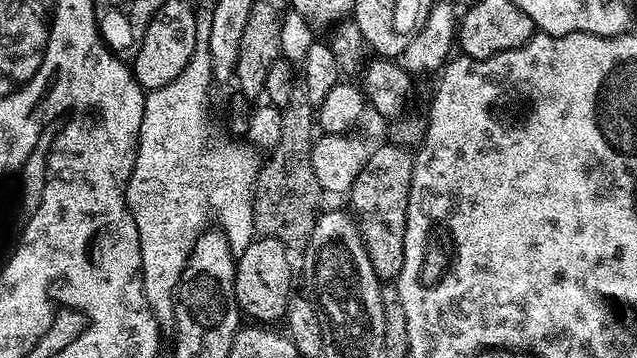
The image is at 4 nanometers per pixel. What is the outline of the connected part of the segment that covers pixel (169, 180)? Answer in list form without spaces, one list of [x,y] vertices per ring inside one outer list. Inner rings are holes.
[[[198,17],[198,34],[195,51],[190,62],[180,71],[176,79],[167,86],[151,89],[146,93],[144,119],[140,123],[136,163],[132,167],[130,181],[126,185],[126,206],[130,209],[140,237],[140,259],[142,260],[142,290],[148,307],[154,313],[158,332],[162,335],[174,333],[174,292],[180,275],[190,258],[192,247],[201,233],[207,232],[210,213],[218,216],[221,232],[226,234],[231,249],[240,251],[256,239],[254,232],[254,181],[258,178],[260,157],[254,154],[245,140],[231,139],[214,133],[210,126],[210,19]]]

